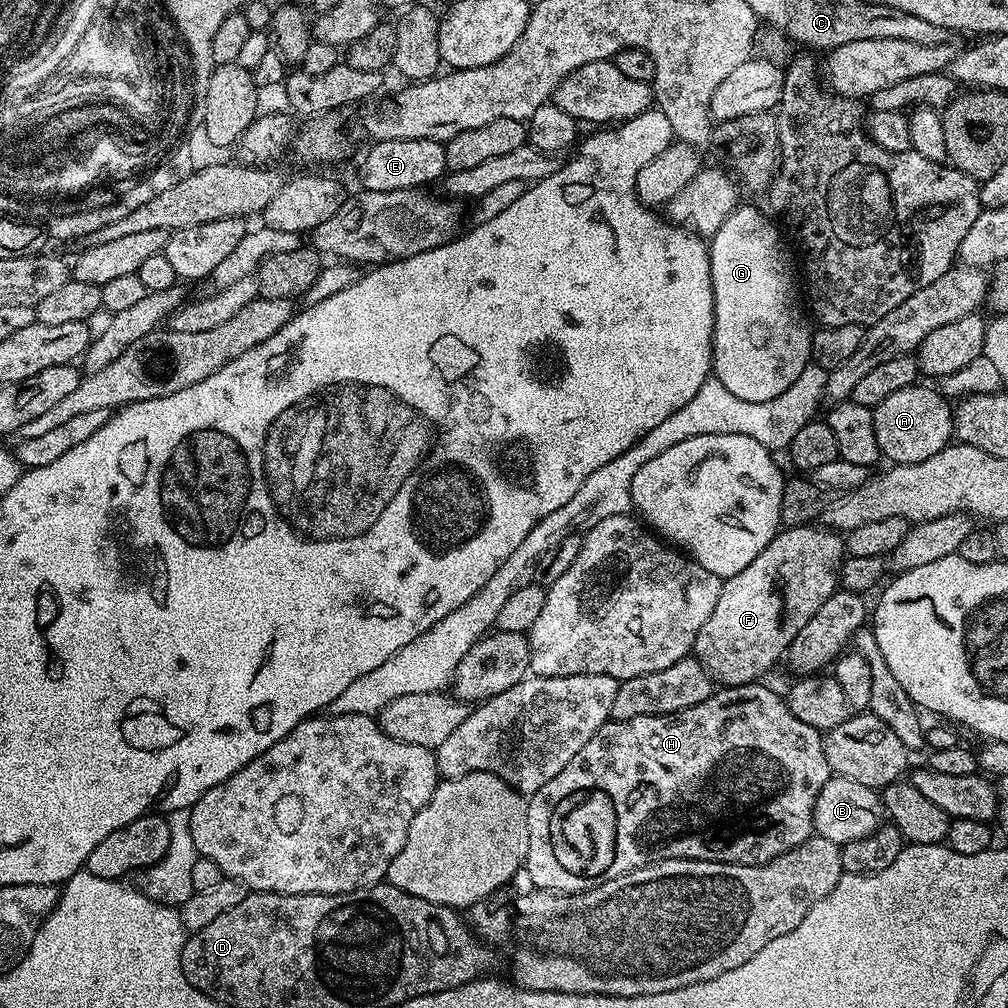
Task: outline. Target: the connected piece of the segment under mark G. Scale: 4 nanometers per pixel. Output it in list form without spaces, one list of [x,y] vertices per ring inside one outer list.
[[[741,203],[728,215],[726,222],[718,226],[708,244],[714,305],[710,372],[734,398],[746,398],[746,402],[770,402],[770,398],[778,398],[812,360],[813,329],[804,321],[802,292],[796,289],[792,264],[780,241],[781,229],[765,216],[758,209]]]

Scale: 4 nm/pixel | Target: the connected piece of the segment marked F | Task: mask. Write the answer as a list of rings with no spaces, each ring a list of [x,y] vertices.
[[[827,526],[785,527],[783,530],[777,531],[775,538],[766,546],[766,550],[762,550],[762,554],[758,554],[758,558],[754,558],[754,562],[750,562],[750,566],[746,566],[746,570],[738,570],[738,574],[729,576],[724,580],[722,594],[718,594],[718,603],[714,606],[714,614],[710,614],[710,618],[706,618],[706,626],[702,626],[702,630],[698,630],[694,659],[706,669],[708,675],[717,685],[733,688],[739,684],[757,683],[763,677],[760,676],[763,672],[770,671],[779,660],[781,663],[785,659],[788,647],[792,645],[794,638],[798,638],[798,630],[802,630],[802,626],[806,626],[806,622],[810,622],[810,618],[814,618],[814,614],[818,611],[818,606],[822,606],[822,602],[829,600],[838,591],[840,563],[845,559],[846,544],[841,533]]]

